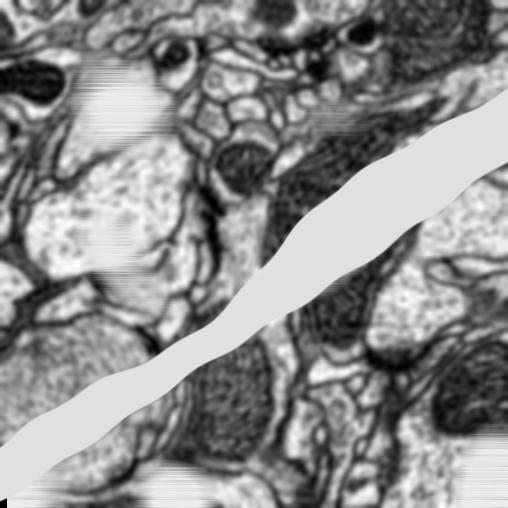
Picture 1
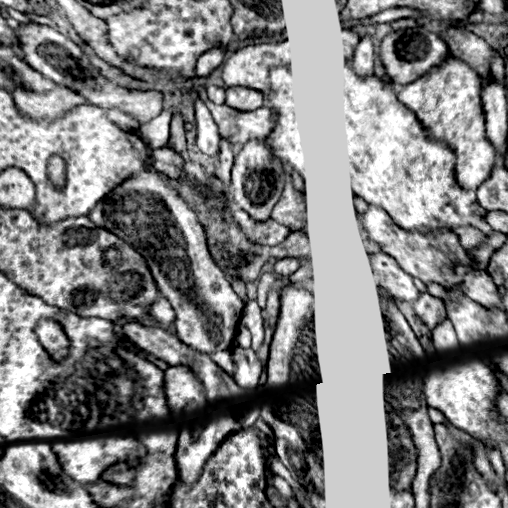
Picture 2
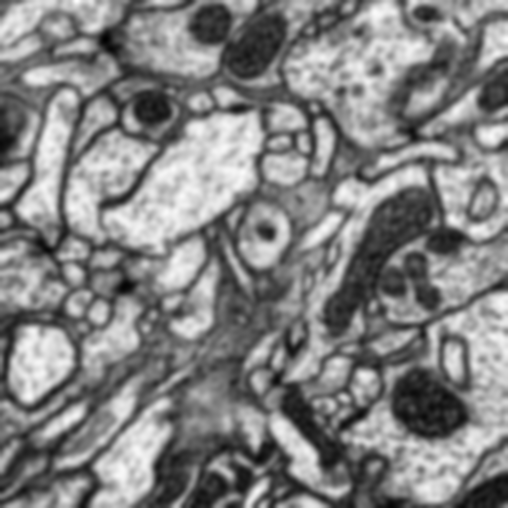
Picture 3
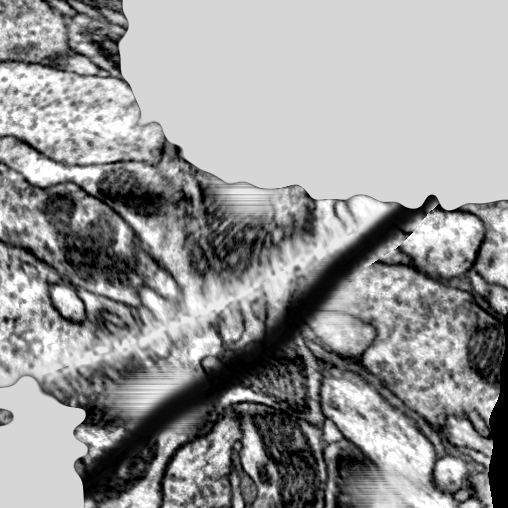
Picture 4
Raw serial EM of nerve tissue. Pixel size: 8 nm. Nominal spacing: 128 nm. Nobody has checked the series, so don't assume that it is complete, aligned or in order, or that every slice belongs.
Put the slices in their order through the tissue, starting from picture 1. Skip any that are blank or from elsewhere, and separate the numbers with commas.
1, 4, 2, 3

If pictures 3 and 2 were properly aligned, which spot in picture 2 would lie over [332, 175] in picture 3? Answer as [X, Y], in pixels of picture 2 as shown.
[190, 139]

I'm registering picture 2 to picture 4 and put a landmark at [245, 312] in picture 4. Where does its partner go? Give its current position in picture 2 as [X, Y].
[255, 322]

